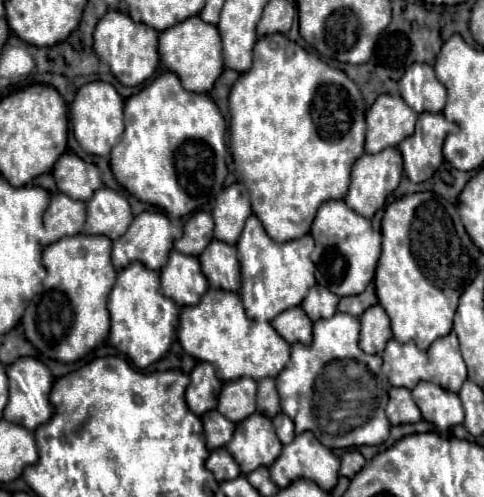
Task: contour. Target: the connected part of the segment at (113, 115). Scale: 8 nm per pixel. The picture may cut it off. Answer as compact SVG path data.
M91 81L77 91L73 103L69 105L69 117L73 123L73 134L79 145L91 155L107 157L113 145L123 135L123 97L115 91L111 83Z

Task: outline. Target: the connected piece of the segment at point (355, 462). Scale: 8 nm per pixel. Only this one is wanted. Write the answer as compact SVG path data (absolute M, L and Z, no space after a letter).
M351 449L351 451L345 451L343 455L341 455L341 469L339 469L339 473L343 475L343 477L353 477L355 473L359 473L363 467L365 467L365 459L363 459L363 455L357 451L357 449Z

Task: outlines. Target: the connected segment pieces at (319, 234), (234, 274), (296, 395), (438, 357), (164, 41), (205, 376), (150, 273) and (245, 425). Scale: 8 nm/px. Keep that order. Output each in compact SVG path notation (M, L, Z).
M331 199L321 203L315 221L311 225L315 249L311 259L315 263L315 279L339 297L361 293L375 275L375 265L381 255L381 233L371 227L371 221L351 207L343 199Z
M213 239L211 245L199 255L201 269L209 279L213 289L239 291L241 287L241 267L237 259L237 247Z
M335 313L329 319L313 323L311 345L293 345L291 363L277 375L281 411L295 423L295 433L313 431L329 449L349 449L361 445L381 445L389 437L389 421L385 417L389 381L381 373L381 357L369 355L359 347L359 319L347 313Z
M451 331L451 333L439 337L427 349L427 355L441 377L441 385L447 391L459 391L463 381L467 379L467 369L461 359L461 353L459 353L457 335Z
M199 15L187 17L187 21L181 21L179 25L173 25L171 29L159 33L159 55L161 63L169 71L177 73L177 77L183 81L183 87L193 93L209 93L215 79L223 71L219 31L215 25L207 25Z
M205 361L197 363L189 373L191 383L187 387L187 405L195 415L203 415L217 407L217 397L223 387L223 381L217 377L215 367Z
M133 261L125 269L117 273L115 287L109 293L107 309L111 313L111 335L109 343L127 355L137 367L145 369L151 363L159 361L175 335L177 315L179 309L173 301L167 301L163 293L159 293L159 273L153 269L147 269L143 263Z
M255 411L251 417L237 423L227 451L239 463L241 473L247 475L257 467L269 467L279 457L281 447L271 419Z

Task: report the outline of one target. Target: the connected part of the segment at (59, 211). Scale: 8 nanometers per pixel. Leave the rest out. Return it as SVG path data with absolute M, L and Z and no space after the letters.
M63 193L51 197L49 209L45 213L45 225L49 231L49 241L43 241L43 245L49 245L61 237L73 237L79 235L85 223L85 203L75 201Z

